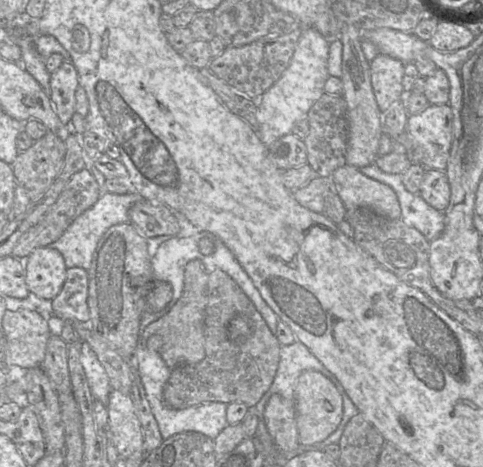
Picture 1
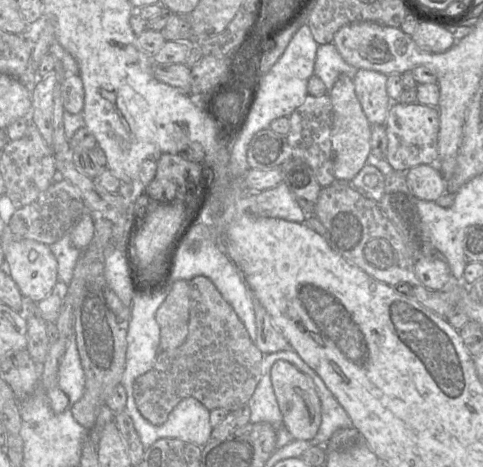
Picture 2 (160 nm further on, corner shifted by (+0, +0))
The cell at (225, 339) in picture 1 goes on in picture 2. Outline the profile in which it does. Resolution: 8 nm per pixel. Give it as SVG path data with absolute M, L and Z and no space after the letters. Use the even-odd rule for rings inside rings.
M196 276L189 281L190 313L188 334L179 347L159 352L154 366L133 382L133 397L140 414L153 425L164 424L177 404L187 397L194 397L208 410L223 408L236 411L248 404L261 377L264 354L251 339L245 325L233 307L223 298L213 282L205 276Z

